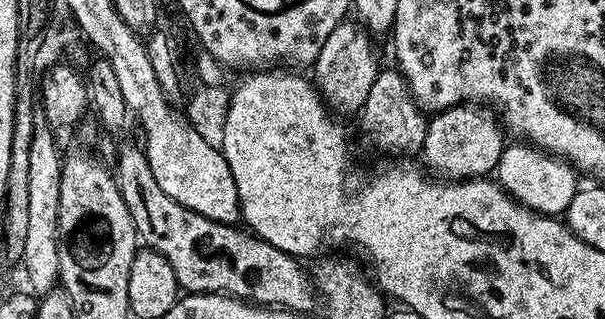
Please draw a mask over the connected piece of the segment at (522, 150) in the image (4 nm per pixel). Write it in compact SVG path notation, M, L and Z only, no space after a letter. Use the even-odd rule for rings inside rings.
M509 144L499 156L495 171L495 181L521 205L539 214L550 216L564 215L571 200L579 191L578 171L564 158L547 154L532 144ZM517 145L517 146L513 146Z

